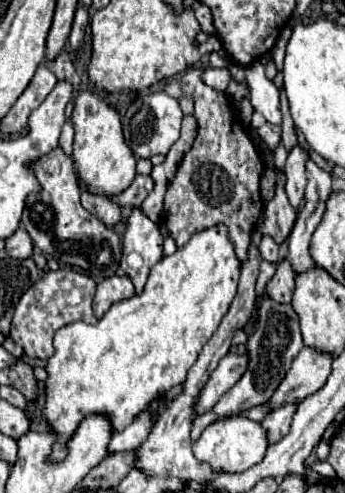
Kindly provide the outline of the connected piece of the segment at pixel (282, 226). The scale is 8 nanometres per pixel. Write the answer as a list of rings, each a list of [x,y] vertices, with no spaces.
[[[277,170],[277,192],[275,198],[265,204],[263,220],[261,220],[261,232],[269,234],[277,244],[287,242],[287,236],[291,234],[297,218],[297,212],[289,206],[283,184],[285,184],[285,176]]]

